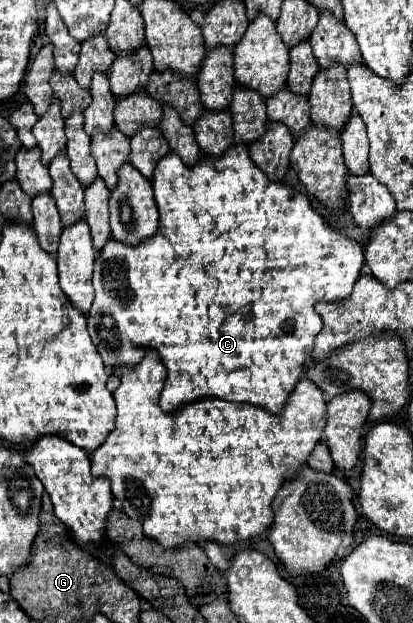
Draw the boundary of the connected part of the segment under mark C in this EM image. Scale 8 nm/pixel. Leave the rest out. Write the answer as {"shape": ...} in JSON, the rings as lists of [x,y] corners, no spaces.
{"shape":[[[231,144],[221,156],[203,154],[193,166],[187,166],[175,152],[169,152],[157,162],[153,178],[151,178],[151,186],[153,186],[155,202],[159,208],[157,232],[141,240],[137,246],[123,244],[115,238],[109,238],[95,258],[95,272],[93,272],[95,300],[87,314],[87,330],[89,330],[93,344],[99,348],[99,354],[105,366],[115,368],[119,364],[137,364],[137,360],[143,356],[143,352],[139,352],[139,346],[155,348],[169,372],[169,380],[165,382],[165,388],[161,394],[163,410],[167,412],[177,410],[183,404],[189,404],[203,396],[215,396],[215,398],[223,398],[229,402],[249,402],[255,406],[263,406],[269,412],[279,412],[291,388],[295,388],[295,382],[301,378],[303,366],[309,360],[311,350],[313,350],[313,340],[323,328],[321,316],[313,308],[315,302],[319,300],[335,302],[351,294],[353,284],[357,276],[361,274],[361,266],[365,262],[363,246],[357,244],[357,240],[345,236],[335,226],[327,224],[327,220],[311,206],[311,200],[305,194],[295,192],[285,182],[269,180],[267,174],[261,168],[257,168],[257,164],[249,158],[247,144]]]}

